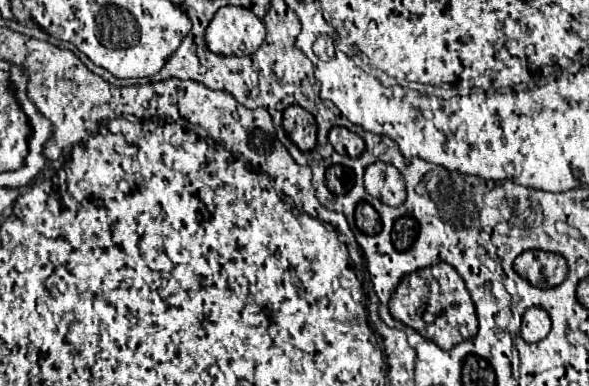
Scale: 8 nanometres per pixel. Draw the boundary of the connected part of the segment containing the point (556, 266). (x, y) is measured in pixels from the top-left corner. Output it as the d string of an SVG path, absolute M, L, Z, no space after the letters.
M525 251L521 253L513 269L517 275L527 279L533 287L539 289L551 289L565 281L567 277L567 263L561 255L545 253L545 251Z

